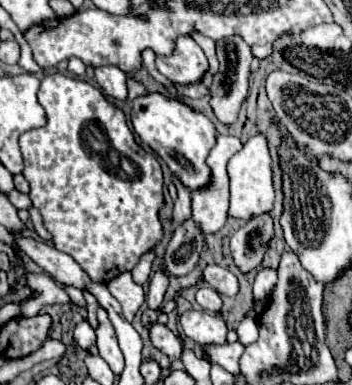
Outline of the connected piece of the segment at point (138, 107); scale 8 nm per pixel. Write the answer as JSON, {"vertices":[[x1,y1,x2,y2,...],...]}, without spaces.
{"vertices":[[161,93,137,97,131,103,131,107,133,107,131,123,133,123,135,133,141,137,143,143,147,143,167,163,169,171,189,191,199,191,203,187,209,187,211,169,207,167,205,159,217,141,215,123,185,103,179,103,175,99,171,101,165,99]]}

